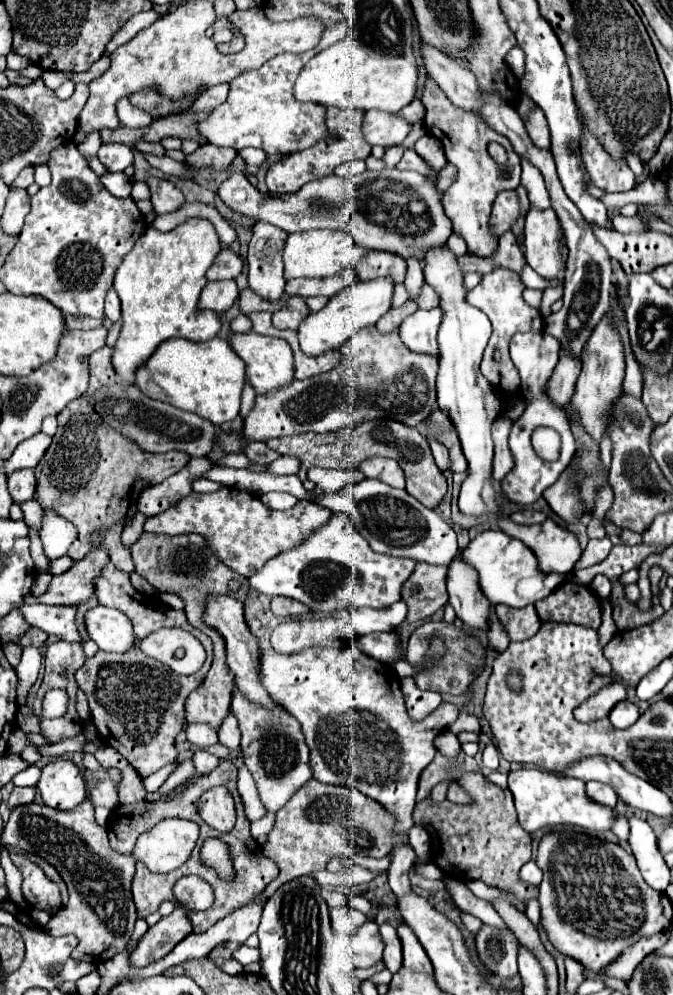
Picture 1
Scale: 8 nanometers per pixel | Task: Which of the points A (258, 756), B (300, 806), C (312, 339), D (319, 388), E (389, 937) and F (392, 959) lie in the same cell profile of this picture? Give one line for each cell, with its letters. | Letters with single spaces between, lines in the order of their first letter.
A
B
C
D
E F

